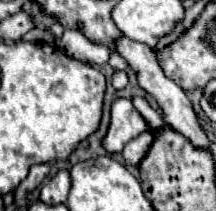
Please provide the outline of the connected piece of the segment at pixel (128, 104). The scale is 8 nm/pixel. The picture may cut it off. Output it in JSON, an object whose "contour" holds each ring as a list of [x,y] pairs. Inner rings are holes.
{"contour":[[[117,98],[111,106],[111,126],[109,126],[109,132],[105,138],[105,148],[111,154],[121,152],[129,140],[133,140],[139,134],[149,132],[149,130],[151,130],[151,126],[139,114],[139,110],[133,106],[133,102],[125,100],[125,98]]]}

